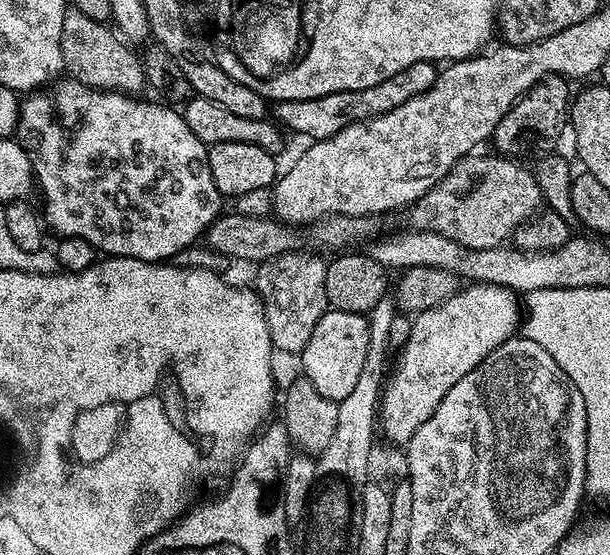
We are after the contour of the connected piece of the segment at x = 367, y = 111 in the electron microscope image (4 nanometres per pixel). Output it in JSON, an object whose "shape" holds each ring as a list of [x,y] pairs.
{"shape":[[[432,61],[413,62],[413,66],[393,74],[393,78],[385,78],[385,82],[377,82],[377,86],[369,86],[365,90],[325,94],[321,98],[278,101],[274,105],[273,116],[275,112],[274,119],[288,133],[291,131],[299,136],[308,136],[306,138],[308,141],[334,138],[338,132],[345,130],[350,124],[361,124],[364,120],[372,120],[381,114],[389,114],[389,110],[397,110],[401,102],[409,102],[409,98],[428,92],[435,85],[436,75],[437,68]]]}

